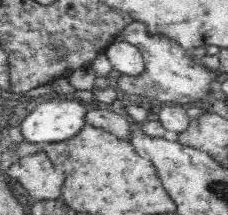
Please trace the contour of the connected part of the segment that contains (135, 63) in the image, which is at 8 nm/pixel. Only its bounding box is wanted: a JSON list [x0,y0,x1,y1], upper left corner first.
[106,41,145,76]

